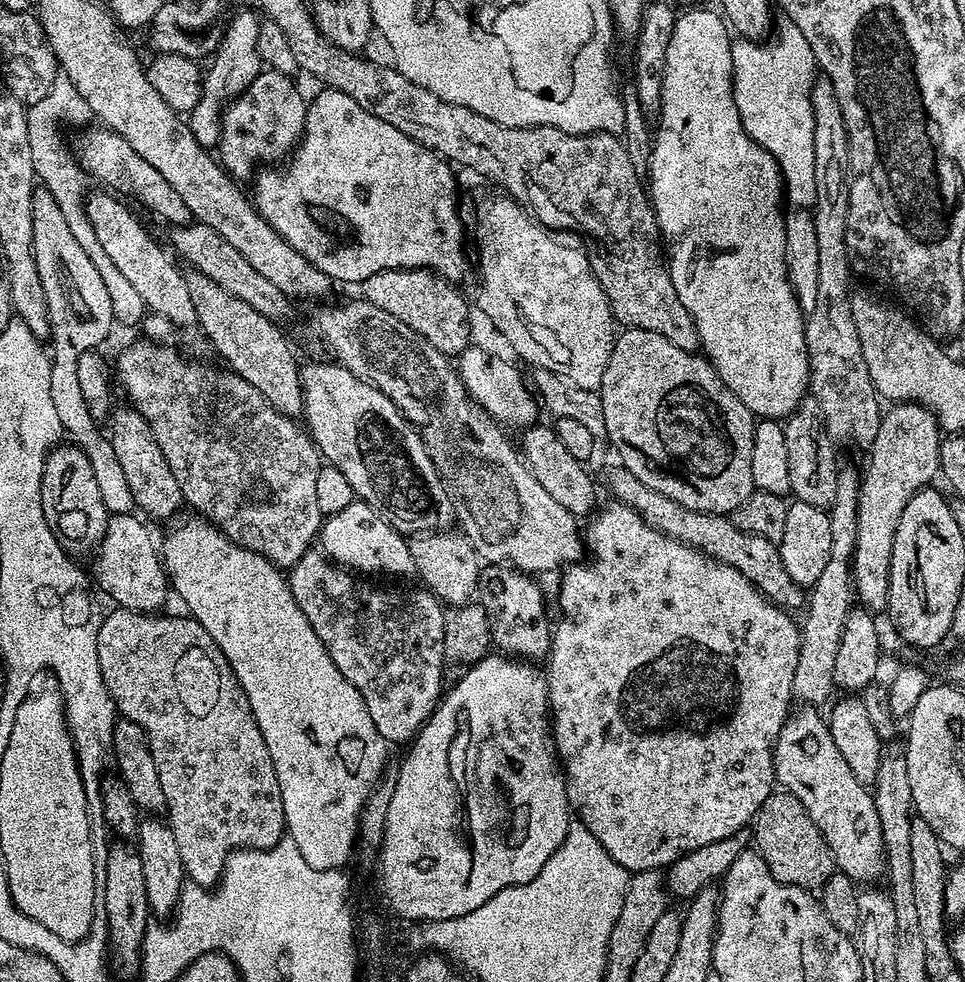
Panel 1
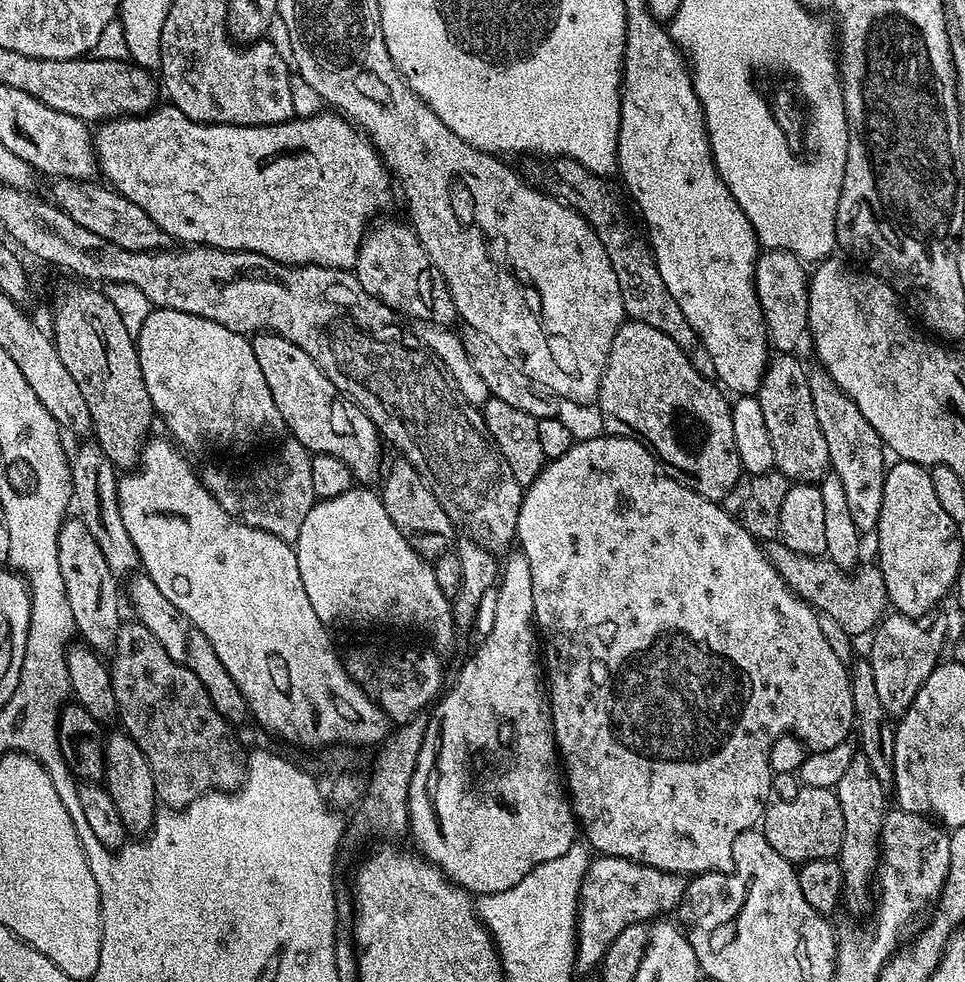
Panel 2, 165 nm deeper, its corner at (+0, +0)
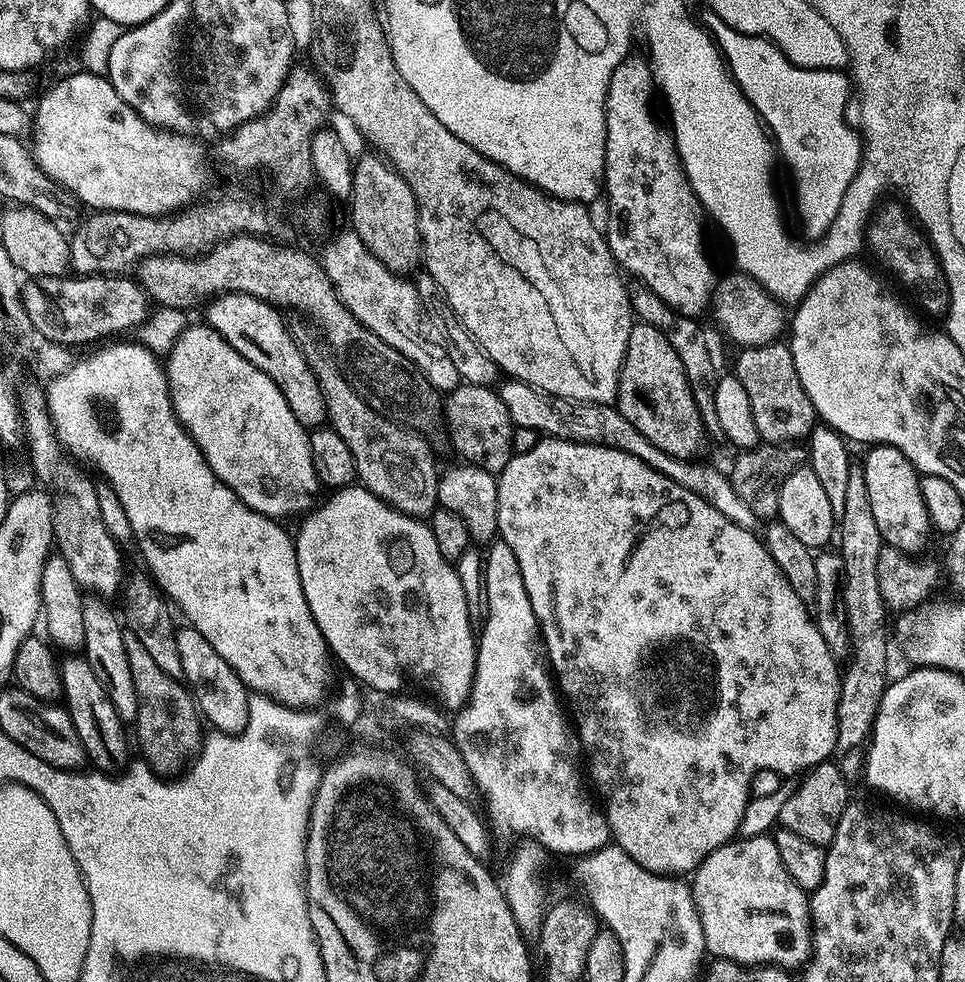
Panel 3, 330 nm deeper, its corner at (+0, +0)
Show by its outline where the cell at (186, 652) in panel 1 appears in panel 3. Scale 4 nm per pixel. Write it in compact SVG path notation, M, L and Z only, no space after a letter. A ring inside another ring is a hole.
M125 630L122 634L122 642L126 642L126 659L130 662L130 675L134 678L134 691L138 694L138 714L134 721L136 727L136 740L140 743L140 752L143 763L147 764L157 776L161 778L176 778L189 767L190 761L199 753L202 743L202 717L197 709L196 701L192 693L177 677L166 674L154 666L154 658L134 638L134 634Z

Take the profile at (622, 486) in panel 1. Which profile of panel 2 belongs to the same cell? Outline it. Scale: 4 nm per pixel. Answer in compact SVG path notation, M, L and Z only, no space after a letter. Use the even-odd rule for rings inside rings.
M779 538L767 541L763 549L774 570L778 570L778 574L786 582L790 591L812 605L817 613L830 614L849 636L859 638L863 632L871 633L884 619L889 602L886 582L879 567L860 566L849 574L845 569L837 566L833 560L815 556L799 556Z

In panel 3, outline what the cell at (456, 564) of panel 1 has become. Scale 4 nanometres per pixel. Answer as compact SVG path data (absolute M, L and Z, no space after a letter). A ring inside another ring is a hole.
M320 368L318 372L320 389L324 395L324 411L327 423L350 446L350 454L354 454L354 466L359 483L369 488L382 502L386 502L391 508L396 508L402 514L417 518L431 517L438 505L436 502L436 460L432 457L432 448L427 444L425 437L415 430L409 430L401 426L395 420L389 420L386 416L380 416L359 396L350 386L343 371L332 368Z

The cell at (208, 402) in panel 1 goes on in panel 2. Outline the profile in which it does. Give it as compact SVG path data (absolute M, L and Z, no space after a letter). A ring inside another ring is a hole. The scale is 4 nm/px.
M291 438L285 440L285 444L269 460L262 461L253 472L235 476L224 468L201 467L198 475L222 510L242 520L246 526L266 530L266 534L274 534L274 538L282 538L287 544L295 545L302 522L306 522L306 514L310 514L318 498L314 494L314 481L310 475L313 453L302 446L302 442Z

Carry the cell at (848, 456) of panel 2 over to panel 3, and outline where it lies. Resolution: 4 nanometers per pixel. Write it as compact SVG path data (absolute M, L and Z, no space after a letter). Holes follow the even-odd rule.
M852 462L850 479L846 485L846 502L842 506L842 514L838 517L838 551L844 567L844 597L846 598L846 614L850 626L852 655L847 668L840 677L840 697L838 698L838 738L836 739L835 759L840 765L842 774L849 778L859 777L866 759L865 748L872 738L872 727L878 714L878 706L882 702L882 694L890 683L888 676L888 628L884 619L890 616L884 606L882 592L878 590L878 554L886 547L882 534L878 530L878 522L874 522L874 513L870 507L870 494L866 494L866 478L864 466L860 462Z

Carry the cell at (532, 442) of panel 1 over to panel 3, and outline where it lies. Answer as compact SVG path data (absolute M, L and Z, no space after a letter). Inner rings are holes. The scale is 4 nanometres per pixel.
M461 383L447 395L444 405L446 428L448 424L452 442L464 456L462 458L492 475L499 475L514 455L513 434L516 429L500 394L489 385Z

